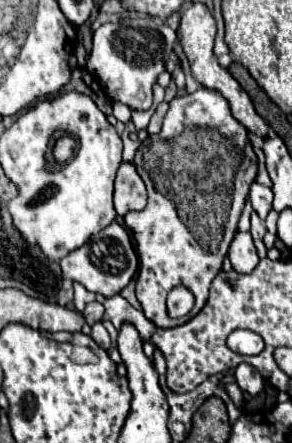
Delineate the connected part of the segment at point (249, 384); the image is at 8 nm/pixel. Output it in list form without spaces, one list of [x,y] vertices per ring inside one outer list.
[[[240,364],[236,368],[236,384],[240,386],[240,390],[244,390],[252,396],[256,396],[264,390],[264,378],[250,364]]]

